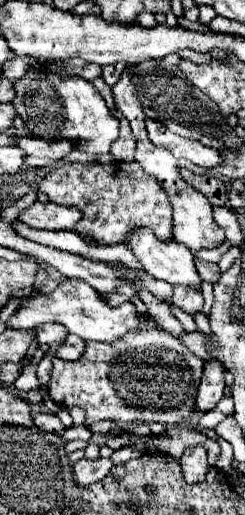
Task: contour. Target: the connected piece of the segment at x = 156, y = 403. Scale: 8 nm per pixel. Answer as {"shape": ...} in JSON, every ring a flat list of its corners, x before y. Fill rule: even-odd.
{"shape":[[158,329,150,331,130,331,122,339,114,343,86,341,86,349,76,361,52,359,54,369,48,383,48,393,52,399,64,407,80,407,86,411,86,421,96,423,104,419,112,419,114,423,162,423,166,427,182,425,182,421,190,421,194,415,194,393,198,393,198,381,202,379,204,359,196,357,182,345,182,341,162,333]]}

